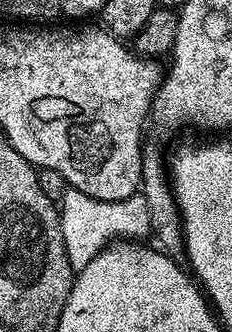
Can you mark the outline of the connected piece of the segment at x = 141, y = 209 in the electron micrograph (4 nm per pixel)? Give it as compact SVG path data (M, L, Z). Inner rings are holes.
M73 187L64 192L63 198L59 200L60 226L63 228L68 260L75 270L86 267L112 241L141 240L144 239L143 236L148 237L152 233L147 200L139 192L117 202L95 200Z

